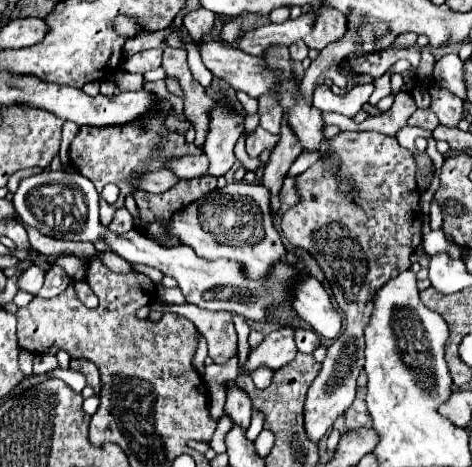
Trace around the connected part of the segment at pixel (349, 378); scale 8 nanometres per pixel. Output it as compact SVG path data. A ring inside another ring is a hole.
M339 132L329 140L329 152L339 158L335 168L329 168L325 160L317 160L309 170L295 178L295 190L299 194L299 202L291 206L281 220L283 236L303 250L307 250L317 264L321 266L327 282L331 284L335 302L343 314L345 328L327 348L327 356L321 364L321 372L317 380L313 380L307 402L305 402L305 428L311 440L319 442L323 434L331 428L335 418L343 414L355 398L355 382L365 362L365 326L373 314L373 298L377 290L399 272L411 266L411 254L421 242L421 224L423 214L419 206L421 192L415 182L415 156L411 150L399 146L393 136L385 136L379 132ZM349 180L353 192L345 194L341 190L341 182Z

